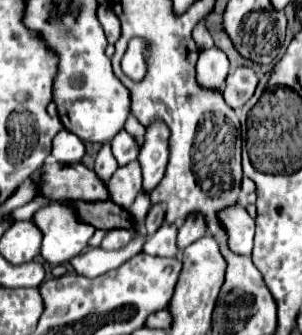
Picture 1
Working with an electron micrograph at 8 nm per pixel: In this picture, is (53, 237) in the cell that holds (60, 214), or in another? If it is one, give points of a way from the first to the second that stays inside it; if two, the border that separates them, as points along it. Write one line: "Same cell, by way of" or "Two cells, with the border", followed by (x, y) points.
Same cell, by way of (56, 226)

